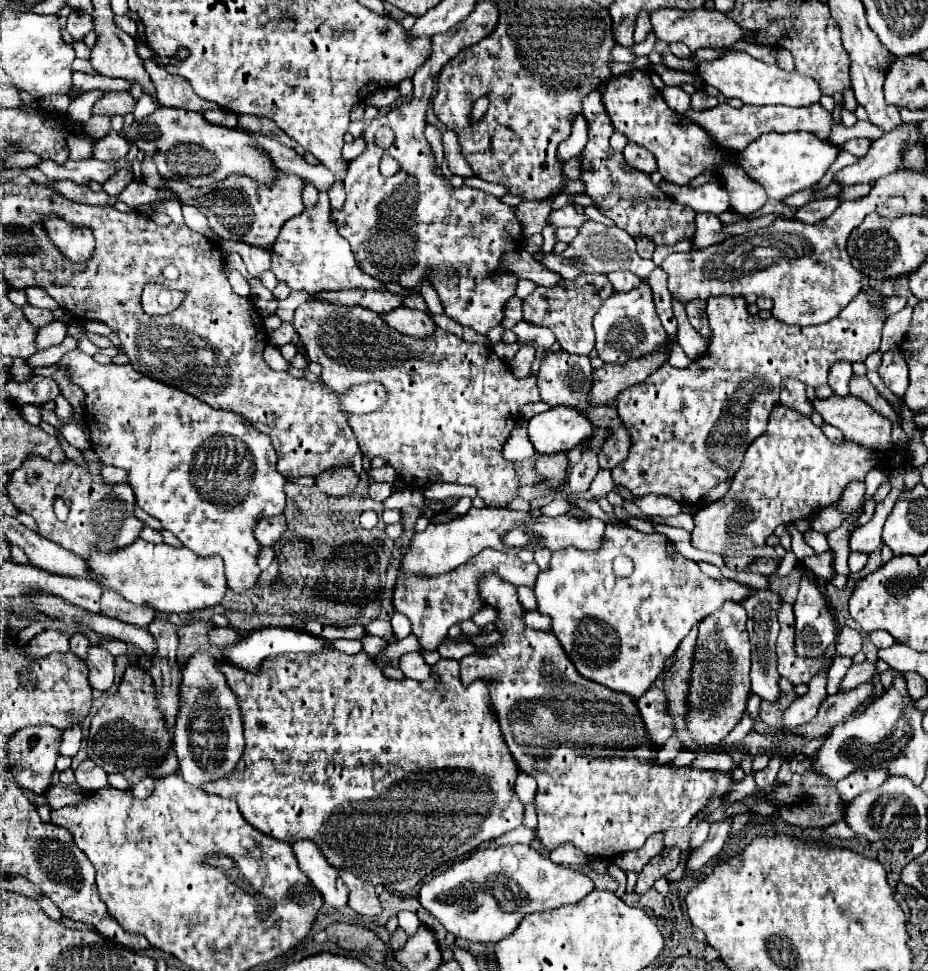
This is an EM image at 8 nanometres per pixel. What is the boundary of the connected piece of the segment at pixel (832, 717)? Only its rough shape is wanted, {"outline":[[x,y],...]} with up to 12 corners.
{"outline":[[871,683],[847,693],[827,695],[819,713],[795,729],[795,735],[817,739],[873,693]]}

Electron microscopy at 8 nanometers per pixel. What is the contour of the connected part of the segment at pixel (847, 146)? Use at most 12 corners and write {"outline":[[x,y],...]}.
{"outline":[[851,139],[841,149],[861,157],[869,151],[869,139]]}

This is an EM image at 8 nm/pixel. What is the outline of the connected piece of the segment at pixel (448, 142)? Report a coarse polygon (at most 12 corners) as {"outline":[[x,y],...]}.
{"outline":[[443,131],[445,161],[453,175],[471,177],[455,131]]}

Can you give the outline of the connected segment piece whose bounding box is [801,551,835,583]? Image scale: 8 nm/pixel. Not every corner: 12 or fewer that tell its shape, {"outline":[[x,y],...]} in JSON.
{"outline":[[833,553],[805,557],[801,563],[831,583]]}

